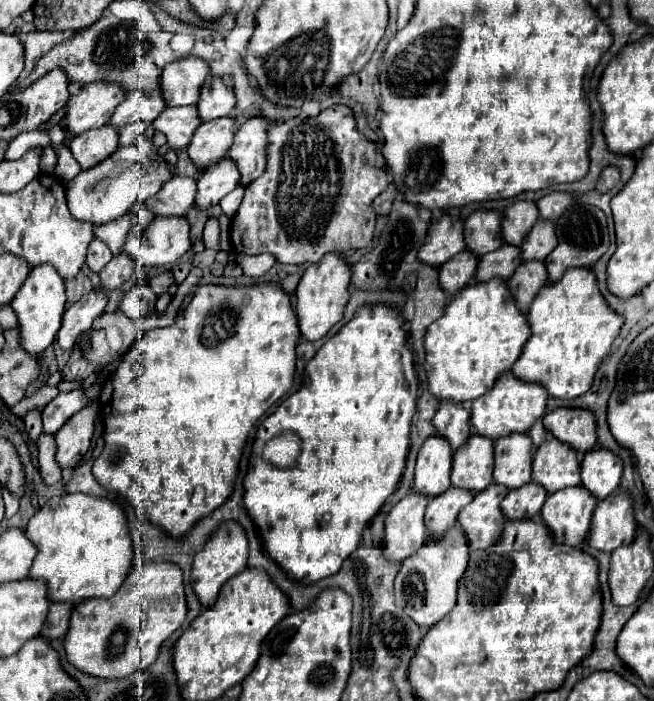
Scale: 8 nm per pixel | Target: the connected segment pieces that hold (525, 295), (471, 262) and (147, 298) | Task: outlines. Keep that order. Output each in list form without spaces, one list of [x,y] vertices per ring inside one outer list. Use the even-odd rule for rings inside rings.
[[[524,261],[508,281],[512,295],[522,313],[528,313],[528,305],[534,301],[540,287],[548,283],[548,271],[544,269],[544,261]]]
[[[462,251],[456,257],[452,257],[450,261],[446,261],[444,265],[440,265],[440,285],[446,291],[456,293],[472,281],[476,269],[478,269],[476,253]]]
[[[136,285],[136,287],[132,287],[130,293],[126,293],[122,297],[120,311],[124,311],[132,319],[142,321],[142,319],[146,319],[148,311],[154,309],[154,303],[156,303],[156,295],[152,293],[150,285]]]

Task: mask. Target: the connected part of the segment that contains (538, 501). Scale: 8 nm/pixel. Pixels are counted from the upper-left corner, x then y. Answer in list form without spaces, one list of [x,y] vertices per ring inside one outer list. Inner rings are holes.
[[[532,481],[520,489],[512,489],[502,501],[502,509],[508,519],[536,519],[546,499],[548,493],[544,493],[544,489]]]

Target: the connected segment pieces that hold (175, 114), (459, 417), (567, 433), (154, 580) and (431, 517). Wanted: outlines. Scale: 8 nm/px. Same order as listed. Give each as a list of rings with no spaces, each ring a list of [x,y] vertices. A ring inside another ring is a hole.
[[[168,107],[154,123],[152,127],[156,131],[162,131],[168,139],[168,147],[182,149],[192,139],[192,133],[200,127],[200,115],[194,107]]]
[[[442,401],[438,413],[434,415],[434,427],[438,435],[446,437],[456,451],[472,433],[472,429],[468,429],[466,405],[456,405],[456,401]]]
[[[558,407],[544,417],[544,427],[560,441],[568,443],[576,451],[594,449],[596,437],[596,415],[590,409]]]
[[[144,561],[144,565],[134,569],[136,571],[130,571],[130,591],[126,579],[112,597],[74,605],[70,629],[64,641],[66,657],[90,675],[118,679],[148,669],[156,661],[162,643],[186,619],[188,603],[184,595],[182,569],[178,565],[166,561]]]
[[[450,487],[440,497],[432,497],[426,509],[426,527],[430,537],[442,537],[446,529],[456,525],[458,513],[464,505],[474,499],[474,493],[464,493],[464,489]]]

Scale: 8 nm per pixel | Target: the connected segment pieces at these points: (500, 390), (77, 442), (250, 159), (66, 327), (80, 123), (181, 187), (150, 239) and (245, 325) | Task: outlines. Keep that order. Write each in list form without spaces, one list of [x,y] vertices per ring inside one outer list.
[[[512,371],[504,373],[504,377],[498,377],[496,385],[480,399],[472,401],[470,405],[470,425],[476,429],[476,433],[498,439],[502,435],[510,433],[528,433],[528,429],[544,415],[548,391],[540,383],[528,383],[522,379],[516,379]]]
[[[98,403],[86,405],[74,417],[70,417],[56,437],[56,461],[60,467],[74,467],[76,461],[88,451],[94,433],[94,421],[98,415]]]
[[[252,117],[236,131],[228,157],[232,157],[238,165],[242,173],[242,185],[252,183],[266,169],[268,125],[270,121],[266,117]]]
[[[90,291],[90,293],[82,295],[64,313],[62,327],[60,327],[58,337],[56,337],[58,345],[62,349],[72,349],[74,341],[78,339],[78,335],[92,327],[94,319],[104,313],[106,305],[108,305],[108,295],[104,291]]]
[[[108,81],[84,85],[78,95],[70,97],[62,123],[74,135],[102,127],[108,123],[108,117],[112,117],[112,109],[116,109],[126,95],[128,91],[120,89],[120,85],[108,85]]]
[[[176,175],[164,185],[164,189],[142,203],[156,215],[186,215],[186,211],[194,205],[194,197],[196,179]]]
[[[156,217],[146,229],[142,229],[140,237],[134,239],[134,245],[128,245],[128,249],[130,249],[128,253],[136,259],[138,265],[146,265],[146,267],[172,265],[186,251],[190,251],[190,223],[186,217]]]
[[[262,283],[262,285],[248,285],[248,287],[226,287],[226,285],[198,285],[192,301],[186,309],[178,311],[174,325],[162,329],[150,329],[142,333],[132,349],[126,353],[124,361],[112,375],[110,383],[104,383],[104,391],[100,395],[100,411],[104,417],[104,451],[94,461],[92,475],[94,479],[108,491],[116,491],[136,510],[140,517],[146,518],[154,525],[162,527],[172,537],[180,537],[188,533],[196,521],[210,515],[214,509],[226,503],[226,499],[234,491],[234,481],[238,475],[238,461],[242,457],[242,449],[246,445],[248,433],[256,425],[256,421],[274,405],[278,403],[288,389],[292,387],[292,377],[296,369],[296,345],[300,339],[298,317],[290,303],[290,295],[276,283]]]

